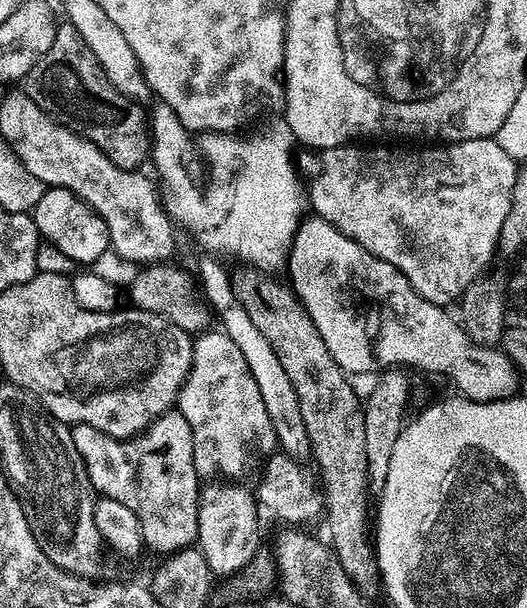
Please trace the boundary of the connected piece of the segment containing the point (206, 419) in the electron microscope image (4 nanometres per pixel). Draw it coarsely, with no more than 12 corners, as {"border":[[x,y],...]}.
{"border":[[224,331],[192,341],[178,397],[202,478],[248,476],[276,427]]}

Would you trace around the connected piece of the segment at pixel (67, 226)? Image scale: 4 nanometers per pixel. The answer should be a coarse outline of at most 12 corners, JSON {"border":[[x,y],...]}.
{"border":[[45,187],[30,215],[76,266],[109,251],[106,222],[70,190]]}

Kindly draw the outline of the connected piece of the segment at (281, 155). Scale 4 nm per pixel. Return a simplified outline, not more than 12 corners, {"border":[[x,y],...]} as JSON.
{"border":[[170,109],[150,160],[209,253],[285,263],[306,212],[287,119],[201,135]]}

